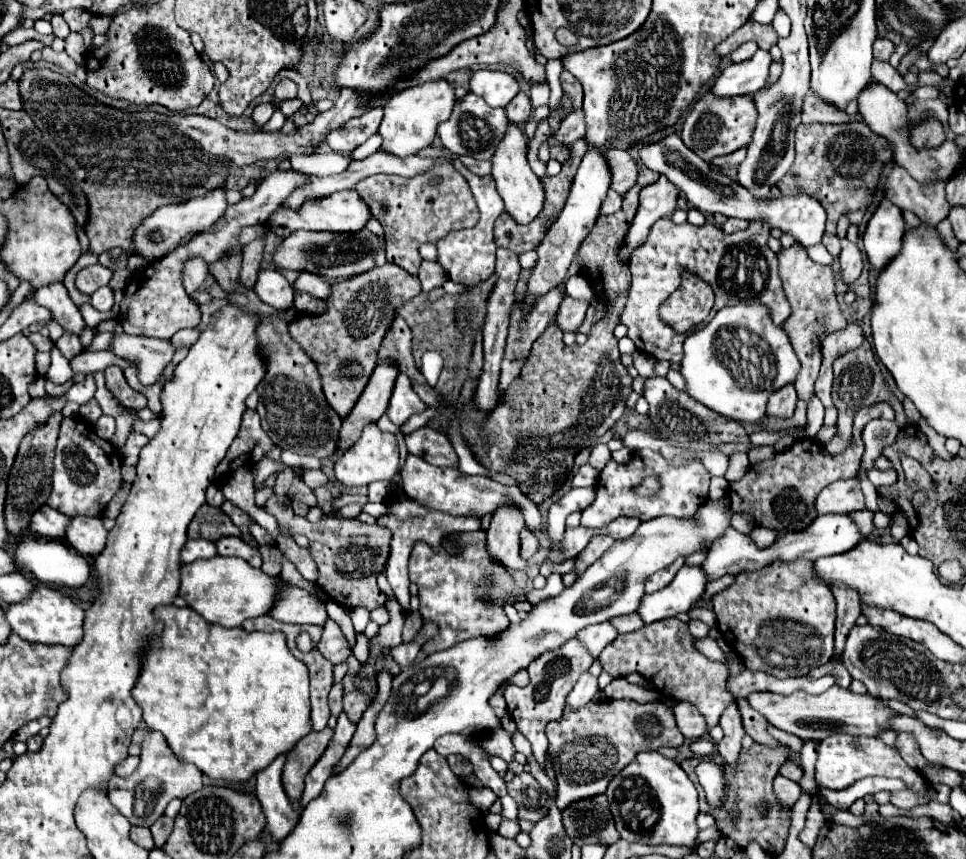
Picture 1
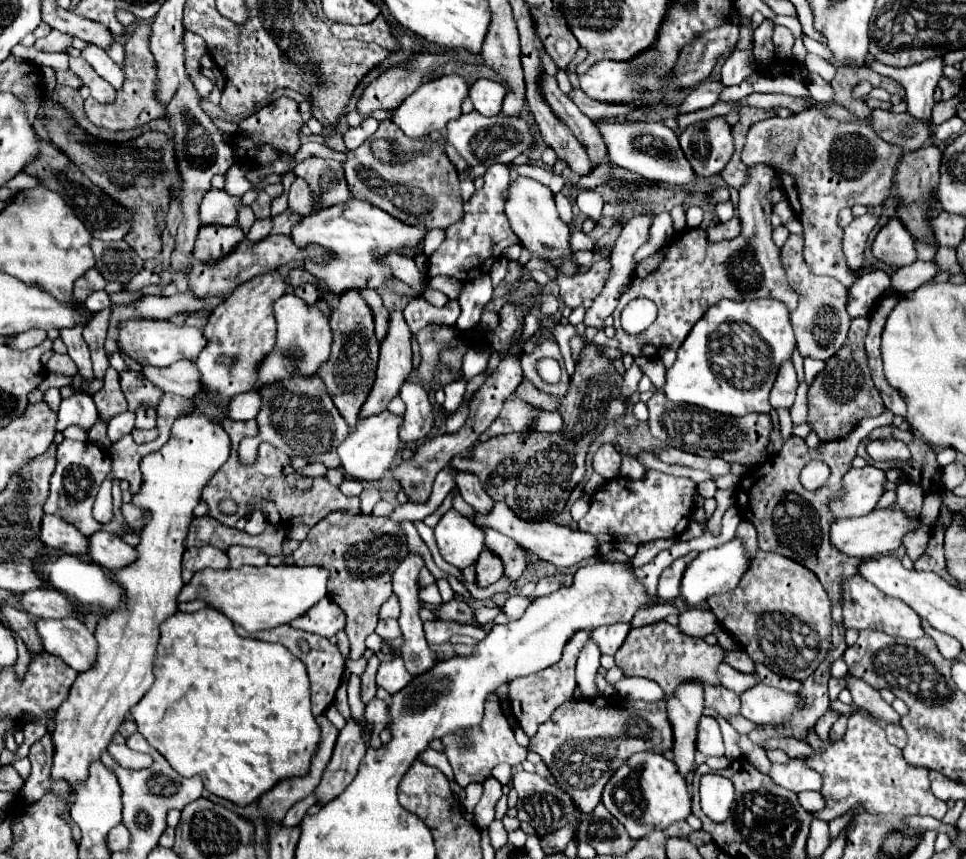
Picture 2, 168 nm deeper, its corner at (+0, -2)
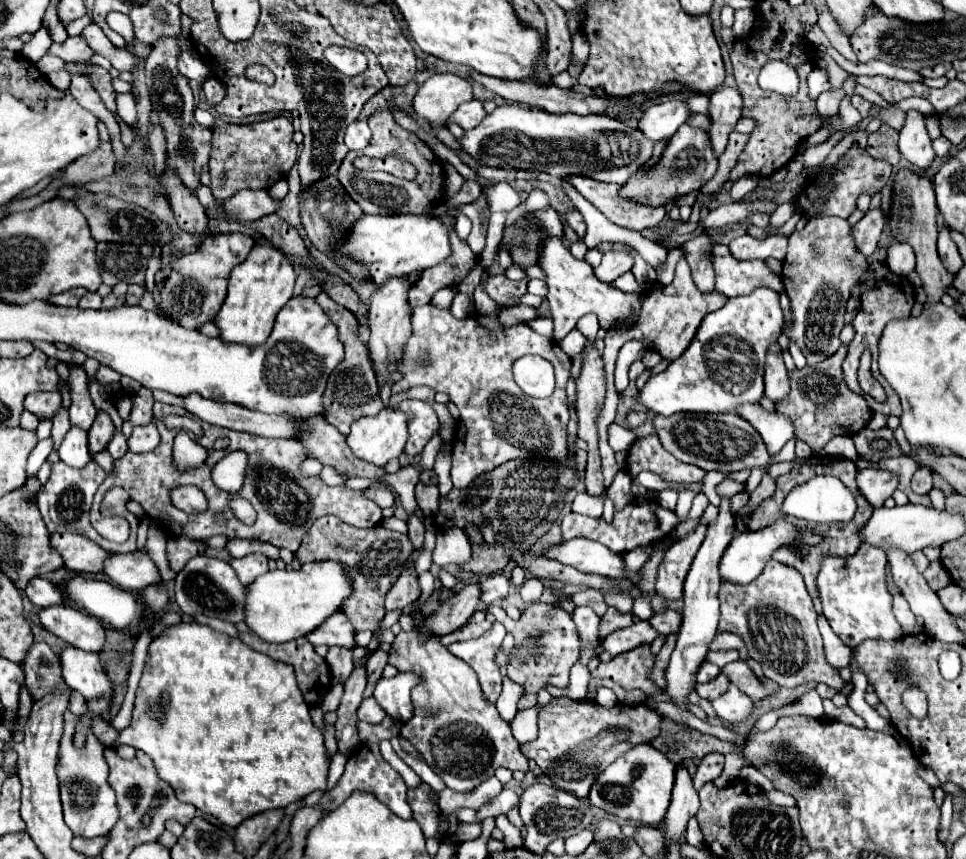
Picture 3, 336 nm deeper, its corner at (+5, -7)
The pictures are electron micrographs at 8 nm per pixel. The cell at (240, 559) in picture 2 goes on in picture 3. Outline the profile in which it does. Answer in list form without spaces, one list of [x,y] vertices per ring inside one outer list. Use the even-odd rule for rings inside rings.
[[[248,554],[238,560],[230,560],[242,584],[252,584],[258,576],[268,572],[268,558],[264,554]]]

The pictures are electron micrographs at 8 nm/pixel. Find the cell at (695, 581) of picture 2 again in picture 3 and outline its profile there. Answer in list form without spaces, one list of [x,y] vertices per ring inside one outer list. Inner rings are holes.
[[[784,520],[774,522],[772,526],[766,526],[764,530],[758,530],[758,532],[740,532],[738,536],[734,536],[734,540],[730,542],[730,546],[726,548],[726,552],[720,560],[720,576],[728,582],[748,584],[764,570],[766,562],[772,558],[772,554],[780,546],[794,546],[794,544],[814,546],[816,542],[820,542],[818,534],[812,534],[810,530],[796,530],[796,526],[792,526],[790,522],[784,522]]]

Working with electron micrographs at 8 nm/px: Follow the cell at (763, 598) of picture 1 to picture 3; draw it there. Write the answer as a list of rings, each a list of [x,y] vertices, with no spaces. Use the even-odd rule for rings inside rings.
[[[772,560],[762,574],[746,586],[722,582],[718,600],[722,610],[718,630],[740,636],[746,642],[750,656],[762,664],[768,680],[774,680],[784,688],[824,682],[838,692],[842,690],[844,682],[838,670],[826,660],[822,636],[816,624],[816,610],[798,570]]]

